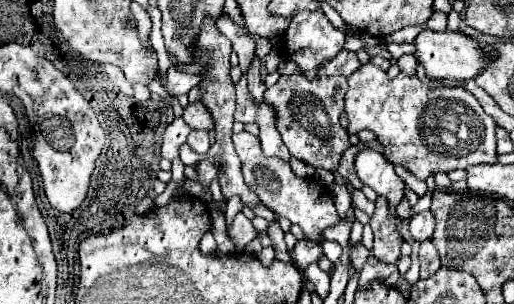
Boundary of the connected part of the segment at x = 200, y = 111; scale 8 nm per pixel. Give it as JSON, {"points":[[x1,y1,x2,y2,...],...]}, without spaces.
{"points":[[194,101,184,109,184,121,192,127,192,129,212,129,214,121,210,111,204,107,202,101]]}

